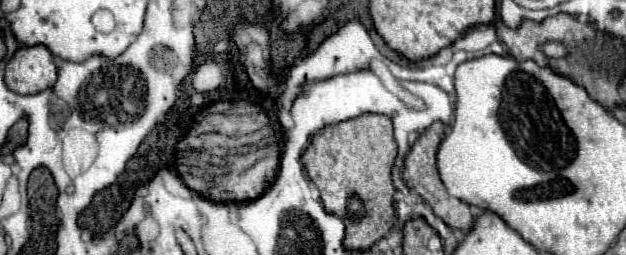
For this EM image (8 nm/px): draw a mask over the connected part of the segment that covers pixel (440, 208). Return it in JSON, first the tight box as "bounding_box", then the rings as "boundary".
{"bounding_box":[401,122,473,232],"boundary":[[[433,122],[433,124],[417,138],[417,142],[411,146],[409,154],[405,156],[401,176],[403,176],[403,182],[405,182],[413,192],[417,192],[447,226],[457,228],[457,230],[463,230],[463,232],[469,232],[469,228],[473,226],[473,216],[471,216],[469,204],[465,204],[465,202],[449,196],[447,190],[445,190],[445,186],[443,186],[443,182],[441,182],[441,178],[439,178],[439,174],[437,174],[435,154],[437,154],[437,148],[439,148],[439,142],[443,140],[443,136],[445,136],[445,124],[443,124],[443,122]]]}

